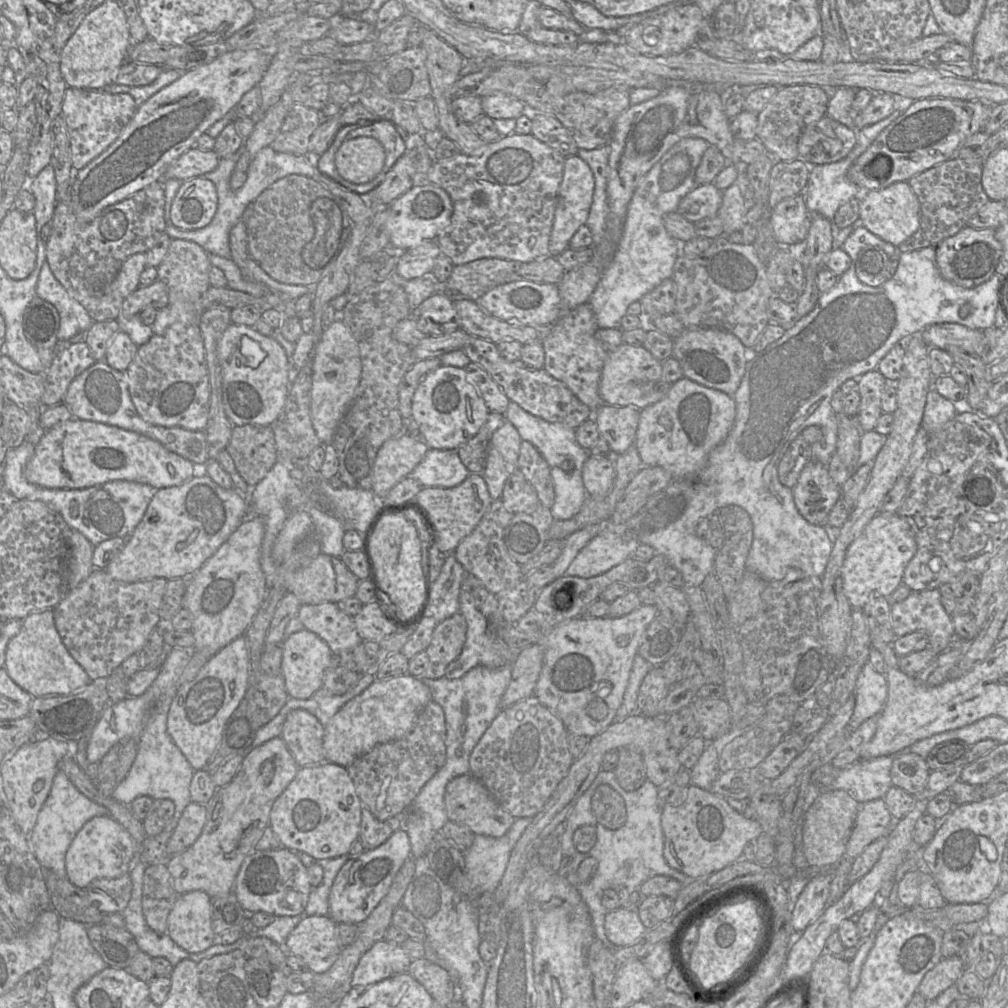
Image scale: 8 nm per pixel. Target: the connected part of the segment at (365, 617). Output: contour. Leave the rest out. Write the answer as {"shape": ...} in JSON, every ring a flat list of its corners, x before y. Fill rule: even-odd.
{"shape":[[375,602,364,604,361,611,353,617,353,621,362,640,379,641,398,631,383,616]]}

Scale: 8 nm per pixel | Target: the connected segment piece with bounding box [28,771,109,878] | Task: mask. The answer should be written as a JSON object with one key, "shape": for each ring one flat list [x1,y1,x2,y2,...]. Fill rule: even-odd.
{"shape":[[58,771,48,798,38,814,35,827,28,837,32,852,42,868,56,873,60,878,66,878,66,852,75,836,89,820,104,815,109,815,104,806,83,795,64,772]]}

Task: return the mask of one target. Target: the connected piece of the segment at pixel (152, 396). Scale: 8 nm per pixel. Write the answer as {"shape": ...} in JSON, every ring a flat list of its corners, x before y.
{"shape":[[175,323,164,334,153,335,147,343,138,348,127,369,127,376,132,402,145,421,164,427,205,431,210,410,210,385,204,338,199,325]]}

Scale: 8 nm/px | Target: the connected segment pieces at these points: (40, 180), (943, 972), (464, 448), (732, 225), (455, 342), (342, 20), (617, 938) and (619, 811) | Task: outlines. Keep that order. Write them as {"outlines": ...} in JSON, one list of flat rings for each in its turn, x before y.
{"outlines":[[[45,166,34,179,29,179,30,192,35,197,33,213,36,219,37,243,42,227,52,221,56,206,56,179,53,167]],[[942,957,936,966,925,974,917,992,926,1001,933,1000,954,985,965,969,964,957]],[[489,412,479,432,457,449,462,464,470,473,482,474,490,440,505,421,508,421,505,415]],[[733,183,722,191,722,203,717,217,722,221,723,236,740,230,746,212,747,202,741,194,738,183]],[[462,329,444,335,427,336,419,344,412,347,411,351,414,358,418,360,436,358,445,353,462,349,470,337,473,335]],[[342,14,331,17,331,28,327,35,339,44,347,45,364,42,374,37,375,27,364,21,345,17]],[[618,908,608,911,604,923,607,939,617,947,636,943,647,931,637,910]],[[601,784,597,787,591,807,597,821,607,829,619,829,626,821,625,802,609,785]]]}

